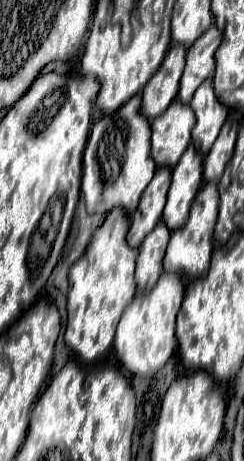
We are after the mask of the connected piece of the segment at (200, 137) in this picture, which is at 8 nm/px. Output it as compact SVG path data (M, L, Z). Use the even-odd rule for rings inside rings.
M206 79L198 87L190 107L196 113L196 125L192 129L192 143L194 147L198 147L198 153L204 157L208 155L210 147L214 145L222 129L228 117L228 109L218 101L214 87L212 87L212 79Z

